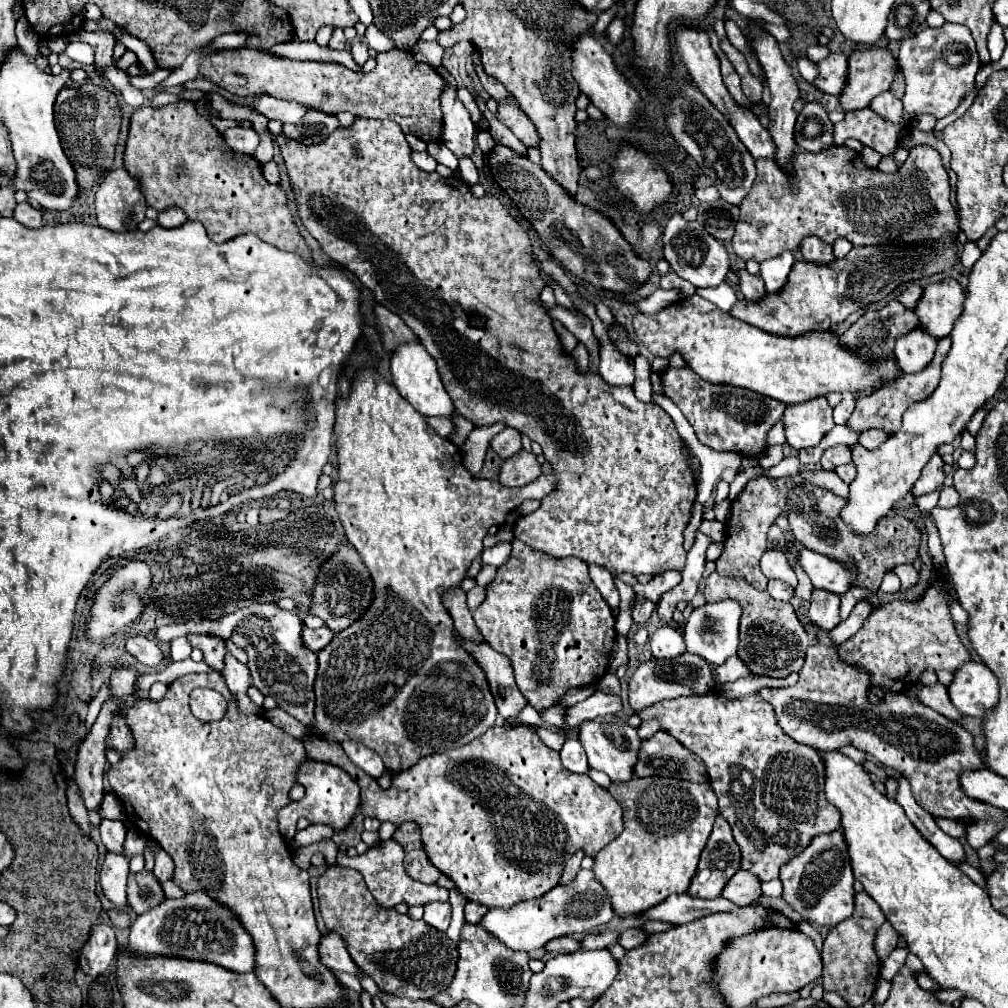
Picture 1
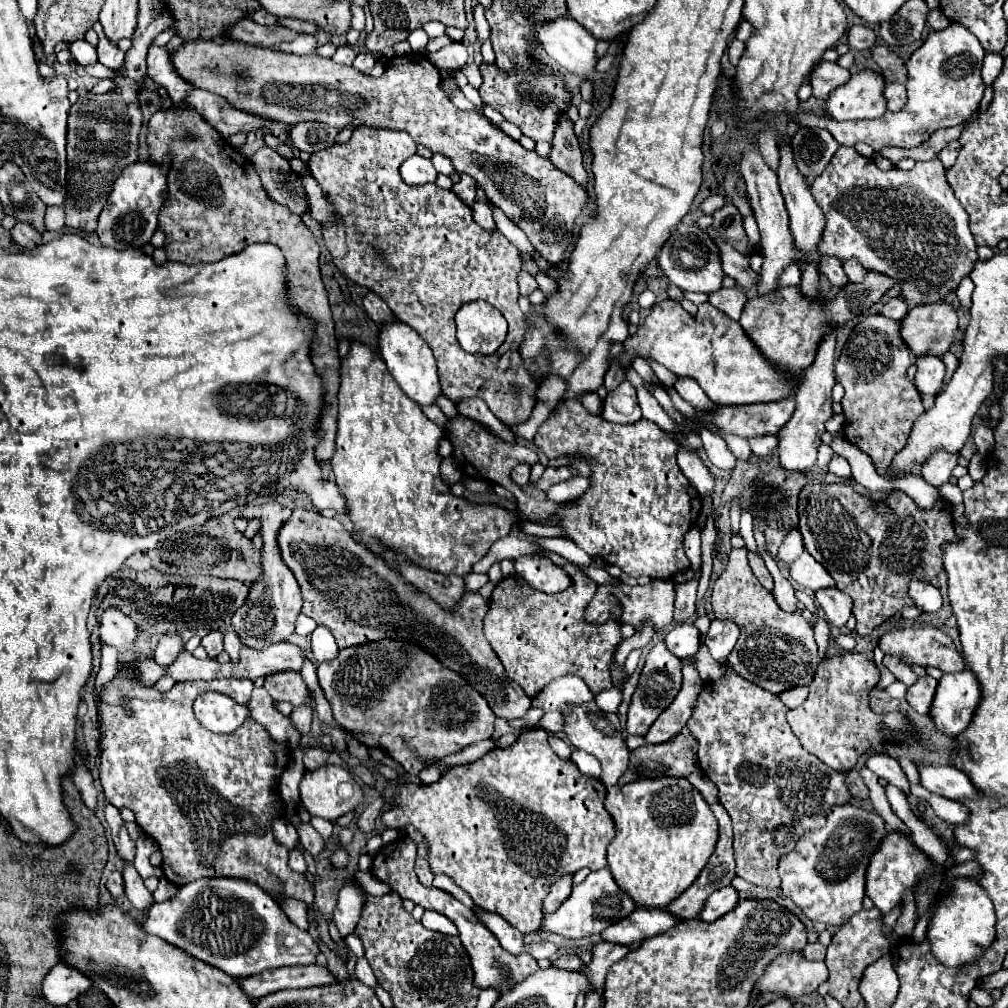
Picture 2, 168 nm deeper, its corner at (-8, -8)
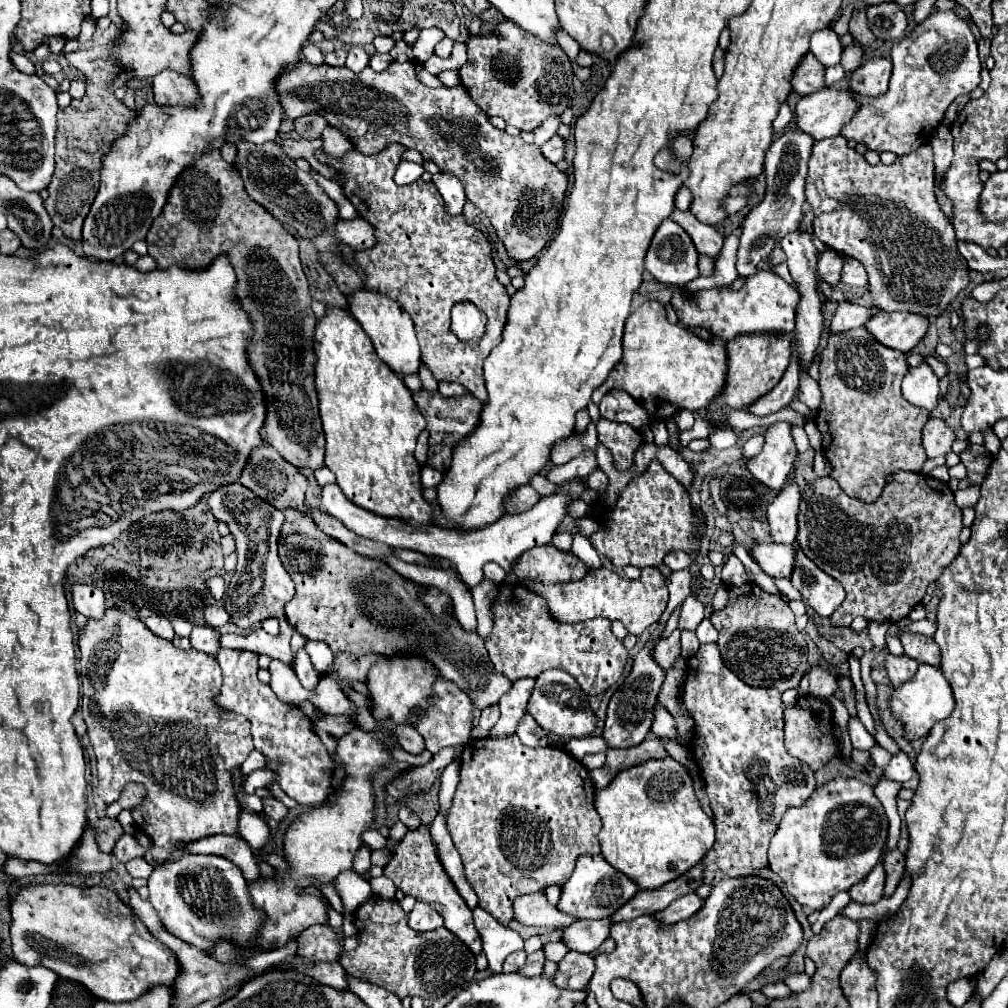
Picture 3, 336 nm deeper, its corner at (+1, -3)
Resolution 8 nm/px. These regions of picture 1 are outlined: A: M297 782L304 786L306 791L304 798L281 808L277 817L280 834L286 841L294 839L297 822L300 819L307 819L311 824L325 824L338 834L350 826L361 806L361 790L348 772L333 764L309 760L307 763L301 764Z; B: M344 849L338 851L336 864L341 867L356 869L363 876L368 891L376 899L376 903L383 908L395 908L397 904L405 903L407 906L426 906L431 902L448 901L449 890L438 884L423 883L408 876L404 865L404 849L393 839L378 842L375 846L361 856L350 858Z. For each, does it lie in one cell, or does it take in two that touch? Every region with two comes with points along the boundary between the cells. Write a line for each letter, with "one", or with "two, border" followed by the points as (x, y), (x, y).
A: one
B: one

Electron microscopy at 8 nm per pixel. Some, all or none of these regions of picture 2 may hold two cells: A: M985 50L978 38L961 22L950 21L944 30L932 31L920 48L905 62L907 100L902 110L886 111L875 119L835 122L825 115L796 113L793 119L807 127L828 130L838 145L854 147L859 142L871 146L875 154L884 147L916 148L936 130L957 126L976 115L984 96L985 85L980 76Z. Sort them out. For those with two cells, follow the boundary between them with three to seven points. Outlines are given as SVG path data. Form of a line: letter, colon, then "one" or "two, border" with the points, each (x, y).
A: one

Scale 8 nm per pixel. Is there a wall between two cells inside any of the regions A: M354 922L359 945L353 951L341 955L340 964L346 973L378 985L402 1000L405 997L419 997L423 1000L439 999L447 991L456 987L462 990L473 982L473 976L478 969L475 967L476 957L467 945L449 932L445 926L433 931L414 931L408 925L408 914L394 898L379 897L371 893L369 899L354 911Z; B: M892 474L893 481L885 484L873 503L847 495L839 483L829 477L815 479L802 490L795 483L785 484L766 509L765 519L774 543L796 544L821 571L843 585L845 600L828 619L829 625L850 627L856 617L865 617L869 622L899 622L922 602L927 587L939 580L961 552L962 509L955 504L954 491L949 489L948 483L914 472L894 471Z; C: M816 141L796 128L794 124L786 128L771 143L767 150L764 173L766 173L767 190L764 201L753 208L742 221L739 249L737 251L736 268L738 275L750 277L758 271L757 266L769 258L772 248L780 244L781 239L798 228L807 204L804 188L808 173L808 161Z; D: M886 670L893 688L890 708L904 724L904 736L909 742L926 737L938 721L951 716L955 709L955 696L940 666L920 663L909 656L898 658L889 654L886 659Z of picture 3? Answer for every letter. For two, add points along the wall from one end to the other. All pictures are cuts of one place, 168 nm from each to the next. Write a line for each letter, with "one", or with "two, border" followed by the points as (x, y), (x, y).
A: one
B: two, border (801, 490), (796, 515), (796, 543)
C: one
D: two, border (921, 663), (910, 680), (899, 688), (893, 689)

